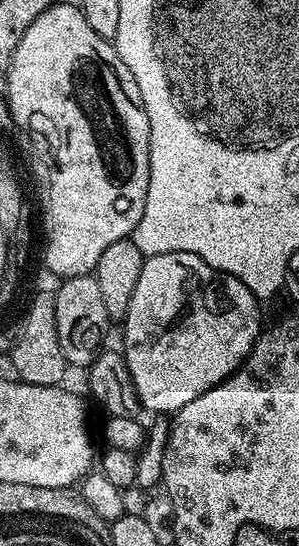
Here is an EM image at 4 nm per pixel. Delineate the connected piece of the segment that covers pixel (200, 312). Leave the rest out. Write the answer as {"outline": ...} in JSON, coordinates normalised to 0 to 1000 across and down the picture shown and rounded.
{"outline":[[[545,463],[495,469],[478,485],[478,500],[465,500],[465,515],[452,515],[452,531],[438,535],[438,559],[425,559],[425,573],[411,586],[418,597],[411,648],[425,676],[438,683],[438,698],[452,705],[462,740],[498,753],[525,753],[512,756],[589,756],[599,749],[612,749],[612,742],[625,742],[625,734],[652,734],[652,727],[692,720],[692,712],[732,705],[763,687],[783,687],[806,674],[806,663],[833,652],[853,625],[876,610],[873,562],[876,557],[839,537],[839,529],[813,522],[813,515],[726,496],[706,485],[692,485],[692,478],[652,471],[652,463]]]}

